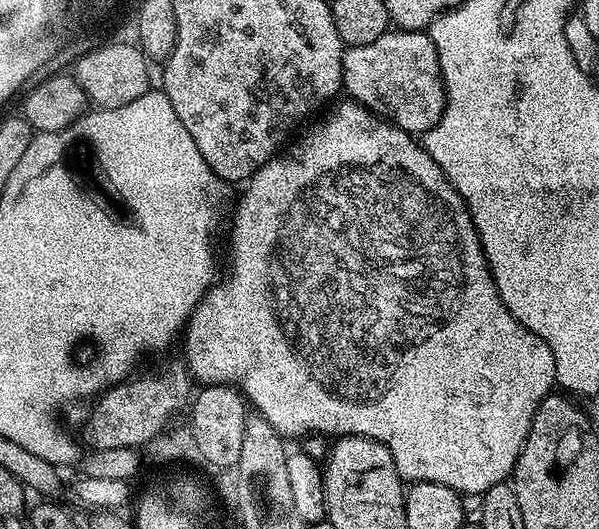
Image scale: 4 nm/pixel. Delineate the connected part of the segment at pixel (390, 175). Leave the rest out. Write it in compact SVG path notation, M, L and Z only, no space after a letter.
M354 100L344 101L338 101L328 111L330 114L322 122L314 121L292 145L274 154L267 164L260 166L253 173L252 178L244 183L243 190L245 190L245 195L242 196L241 203L238 204L237 211L233 214L233 235L229 238L229 275L222 282L220 279L216 284L210 286L209 291L201 297L200 302L197 303L197 307L189 315L189 321L183 330L183 342L185 338L184 365L187 367L192 381L194 383L201 382L197 384L200 384L202 387L231 386L236 388L243 395L246 403L256 413L262 414L267 420L267 424L271 424L271 428L275 428L277 433L286 439L292 440L292 438L296 438L297 440L302 436L310 434L321 434L324 436L360 434L363 438L374 438L376 442L382 442L389 449L395 468L406 483L434 482L435 484L447 484L447 488L456 490L462 496L468 496L468 494L480 496L485 491L490 490L495 484L506 481L512 475L513 466L517 463L519 452L527 440L527 432L531 428L531 420L535 416L539 404L554 389L557 381L555 356L551 352L551 348L547 348L544 340L539 336L535 336L535 332L528 330L519 320L515 320L515 316L511 316L507 304L503 304L501 293L497 291L493 273L489 271L489 262L486 260L485 253L481 247L481 237L477 234L475 224L471 220L469 208L465 205L465 199L461 198L456 188L445 179L443 172L435 164L435 160L431 160L431 156L425 151L424 145L414 135L400 130L390 121L386 121L380 115L370 111L368 107Z

